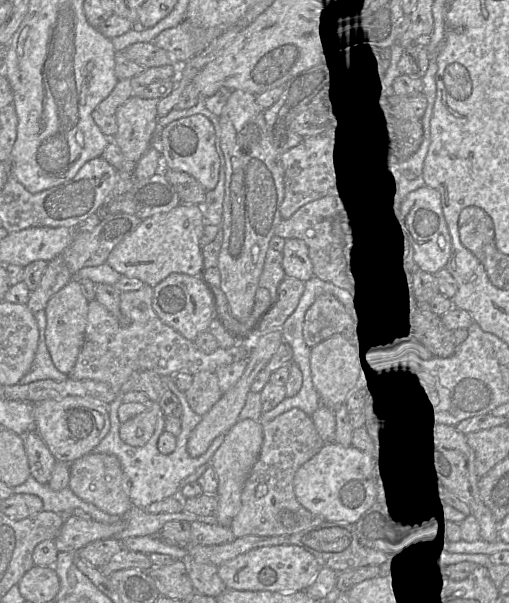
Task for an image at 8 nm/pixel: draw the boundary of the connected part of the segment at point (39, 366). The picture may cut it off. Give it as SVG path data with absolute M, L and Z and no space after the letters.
M45 310L34 314L39 328L39 343L30 370L20 379L19 384L28 384L40 380L66 381L68 375L56 369L46 345L46 315Z

